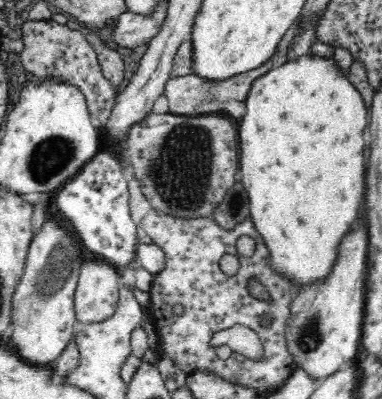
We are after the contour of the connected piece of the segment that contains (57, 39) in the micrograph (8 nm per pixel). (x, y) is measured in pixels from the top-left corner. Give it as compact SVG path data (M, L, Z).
M49 19L23 22L21 39L24 49L19 55L24 69L38 79L63 78L77 85L87 98L89 112L104 127L111 119L118 90L115 90L115 84L103 73L101 64L98 62L98 55L87 38L81 32L69 29L68 25Z

